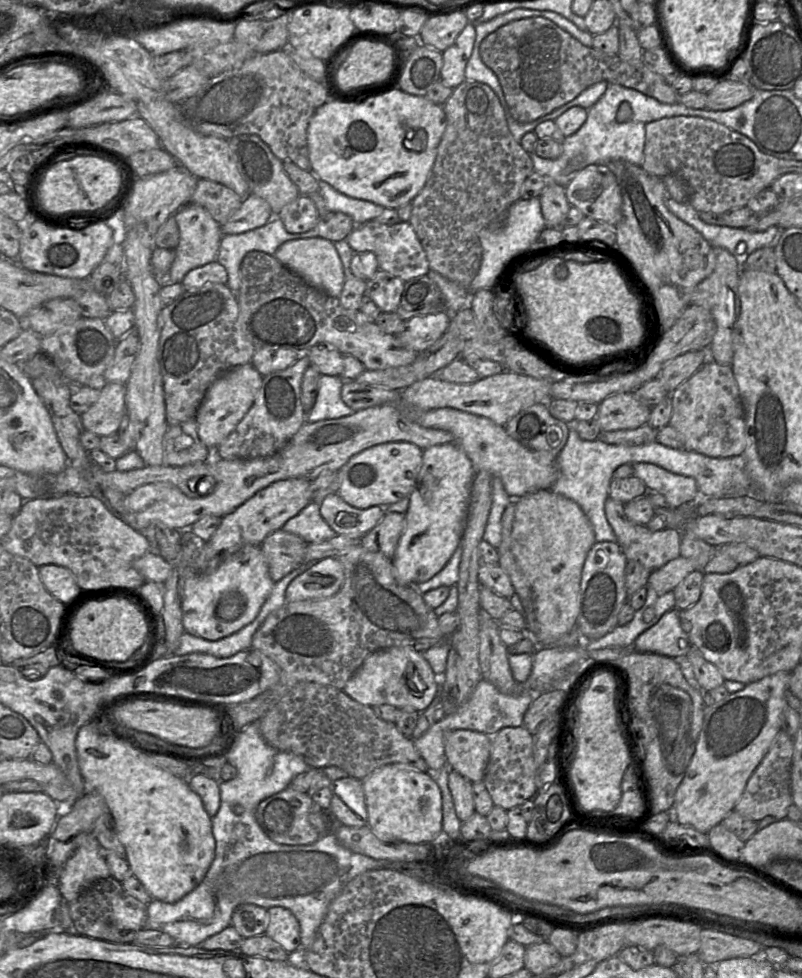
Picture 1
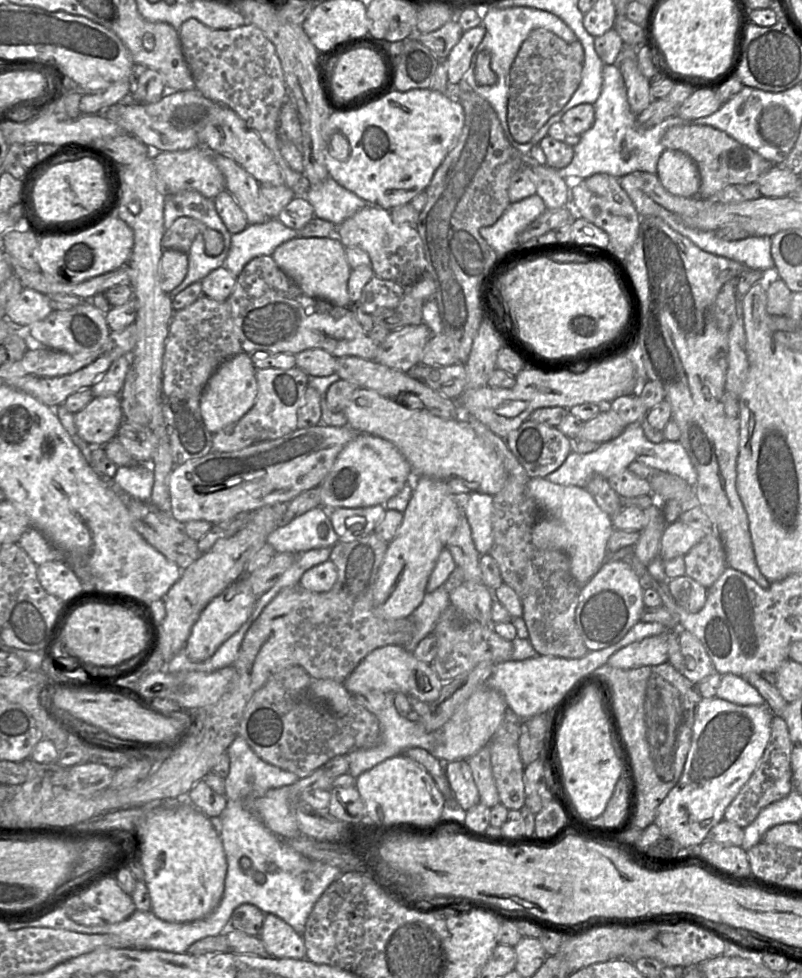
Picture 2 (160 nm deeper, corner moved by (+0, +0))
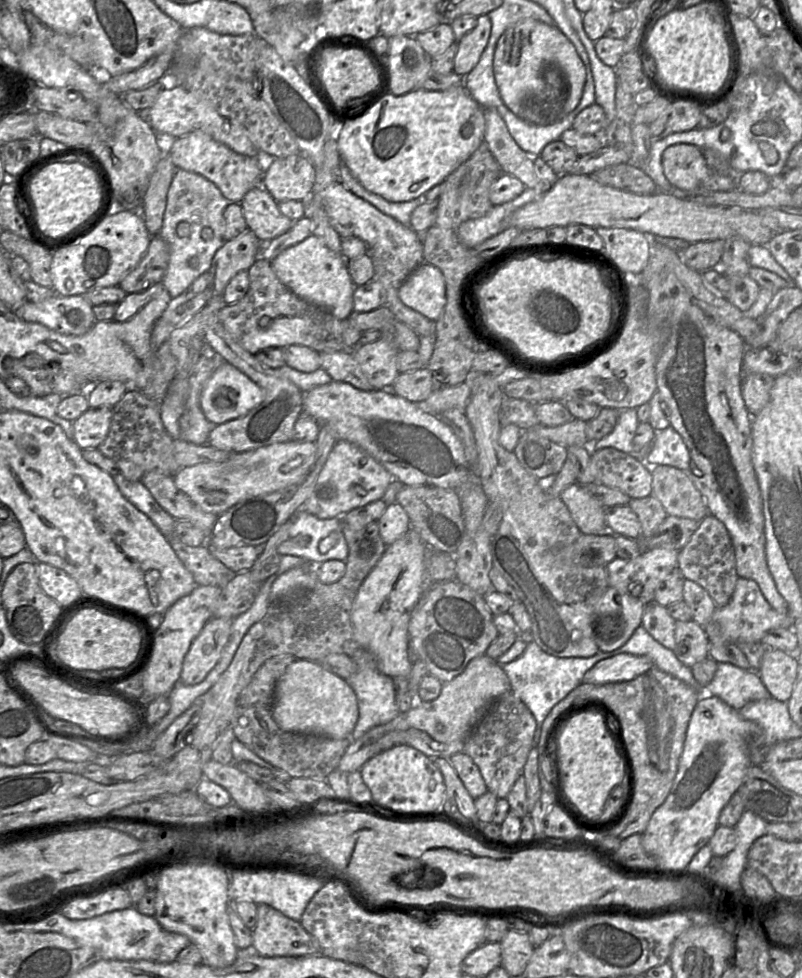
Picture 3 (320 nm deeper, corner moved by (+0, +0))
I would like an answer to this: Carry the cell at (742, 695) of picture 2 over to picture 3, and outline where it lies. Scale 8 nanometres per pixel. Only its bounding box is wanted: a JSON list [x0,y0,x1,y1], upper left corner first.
[701,663,771,710]

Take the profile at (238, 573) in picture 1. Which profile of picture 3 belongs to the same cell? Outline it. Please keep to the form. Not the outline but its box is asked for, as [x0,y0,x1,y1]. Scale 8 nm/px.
[179,617,232,685]

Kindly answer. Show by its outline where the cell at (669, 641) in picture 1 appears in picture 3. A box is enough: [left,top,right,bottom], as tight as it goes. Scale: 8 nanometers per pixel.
[582,653,653,683]

